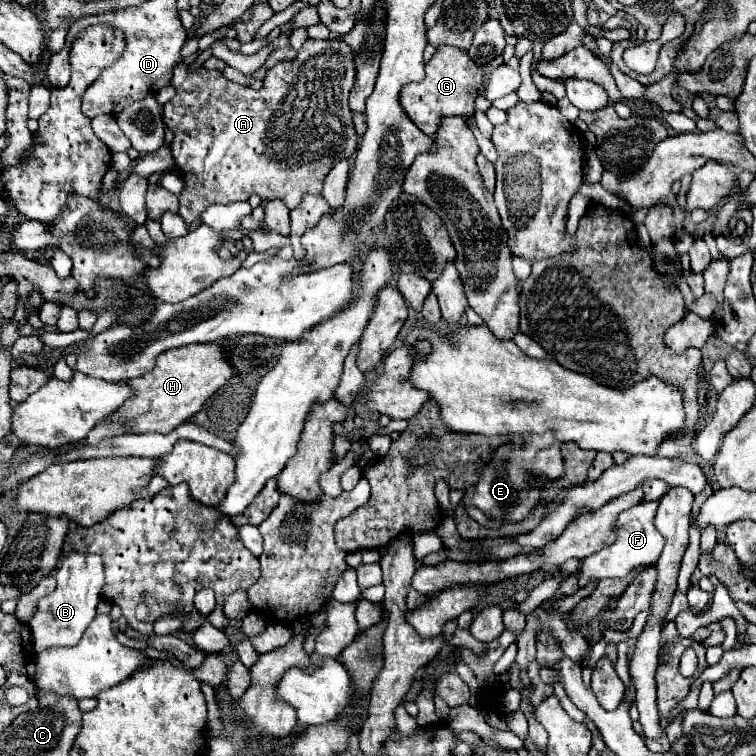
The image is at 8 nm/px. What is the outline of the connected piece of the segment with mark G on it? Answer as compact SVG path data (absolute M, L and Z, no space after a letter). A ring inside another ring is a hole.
M440 45L434 53L434 57L426 63L426 77L420 83L408 83L400 91L400 105L406 111L406 115L412 119L420 131L426 135L434 135L438 129L438 121L448 115L470 115L474 113L474 87L482 85L482 69L466 55L466 51L452 47L452 45Z

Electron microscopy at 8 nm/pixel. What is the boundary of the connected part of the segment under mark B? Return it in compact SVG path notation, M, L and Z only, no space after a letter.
M70 551L70 555L64 555L60 559L56 575L56 591L38 601L38 611L28 624L36 651L44 651L48 647L76 645L96 615L96 605L100 601L100 591L104 587L104 563L102 559L96 559L96 555L90 553Z

